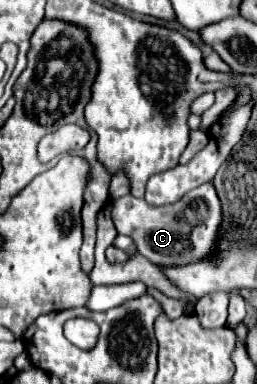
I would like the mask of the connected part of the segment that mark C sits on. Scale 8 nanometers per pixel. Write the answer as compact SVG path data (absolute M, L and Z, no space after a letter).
M203 184L187 192L179 202L167 206L151 206L131 194L113 202L113 222L119 234L133 240L137 252L157 264L191 264L213 254L213 242L221 226L221 204L213 184Z

